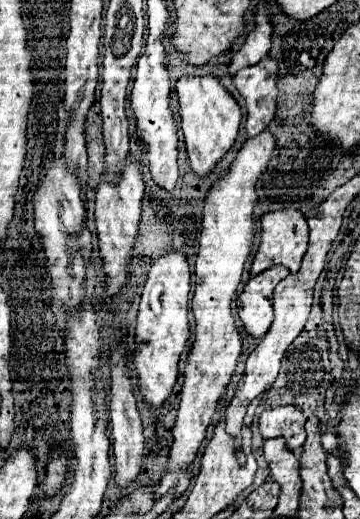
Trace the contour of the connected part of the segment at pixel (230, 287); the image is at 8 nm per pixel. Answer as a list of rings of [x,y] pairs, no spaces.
[[[270,131],[260,133],[244,141],[236,153],[232,165],[222,171],[216,183],[210,187],[204,199],[204,221],[200,233],[200,249],[196,255],[196,279],[194,279],[194,299],[192,311],[196,317],[196,339],[188,355],[188,365],[184,371],[182,401],[174,425],[174,443],[170,449],[168,471],[160,479],[156,497],[162,497],[168,489],[176,487],[176,497],[180,497],[188,485],[188,465],[194,461],[200,443],[206,437],[206,427],[212,421],[218,399],[222,397],[226,385],[236,369],[238,355],[242,351],[242,339],[232,319],[232,297],[240,285],[244,263],[254,245],[254,207],[258,203],[256,183],[266,171],[272,151],[276,147]]]

